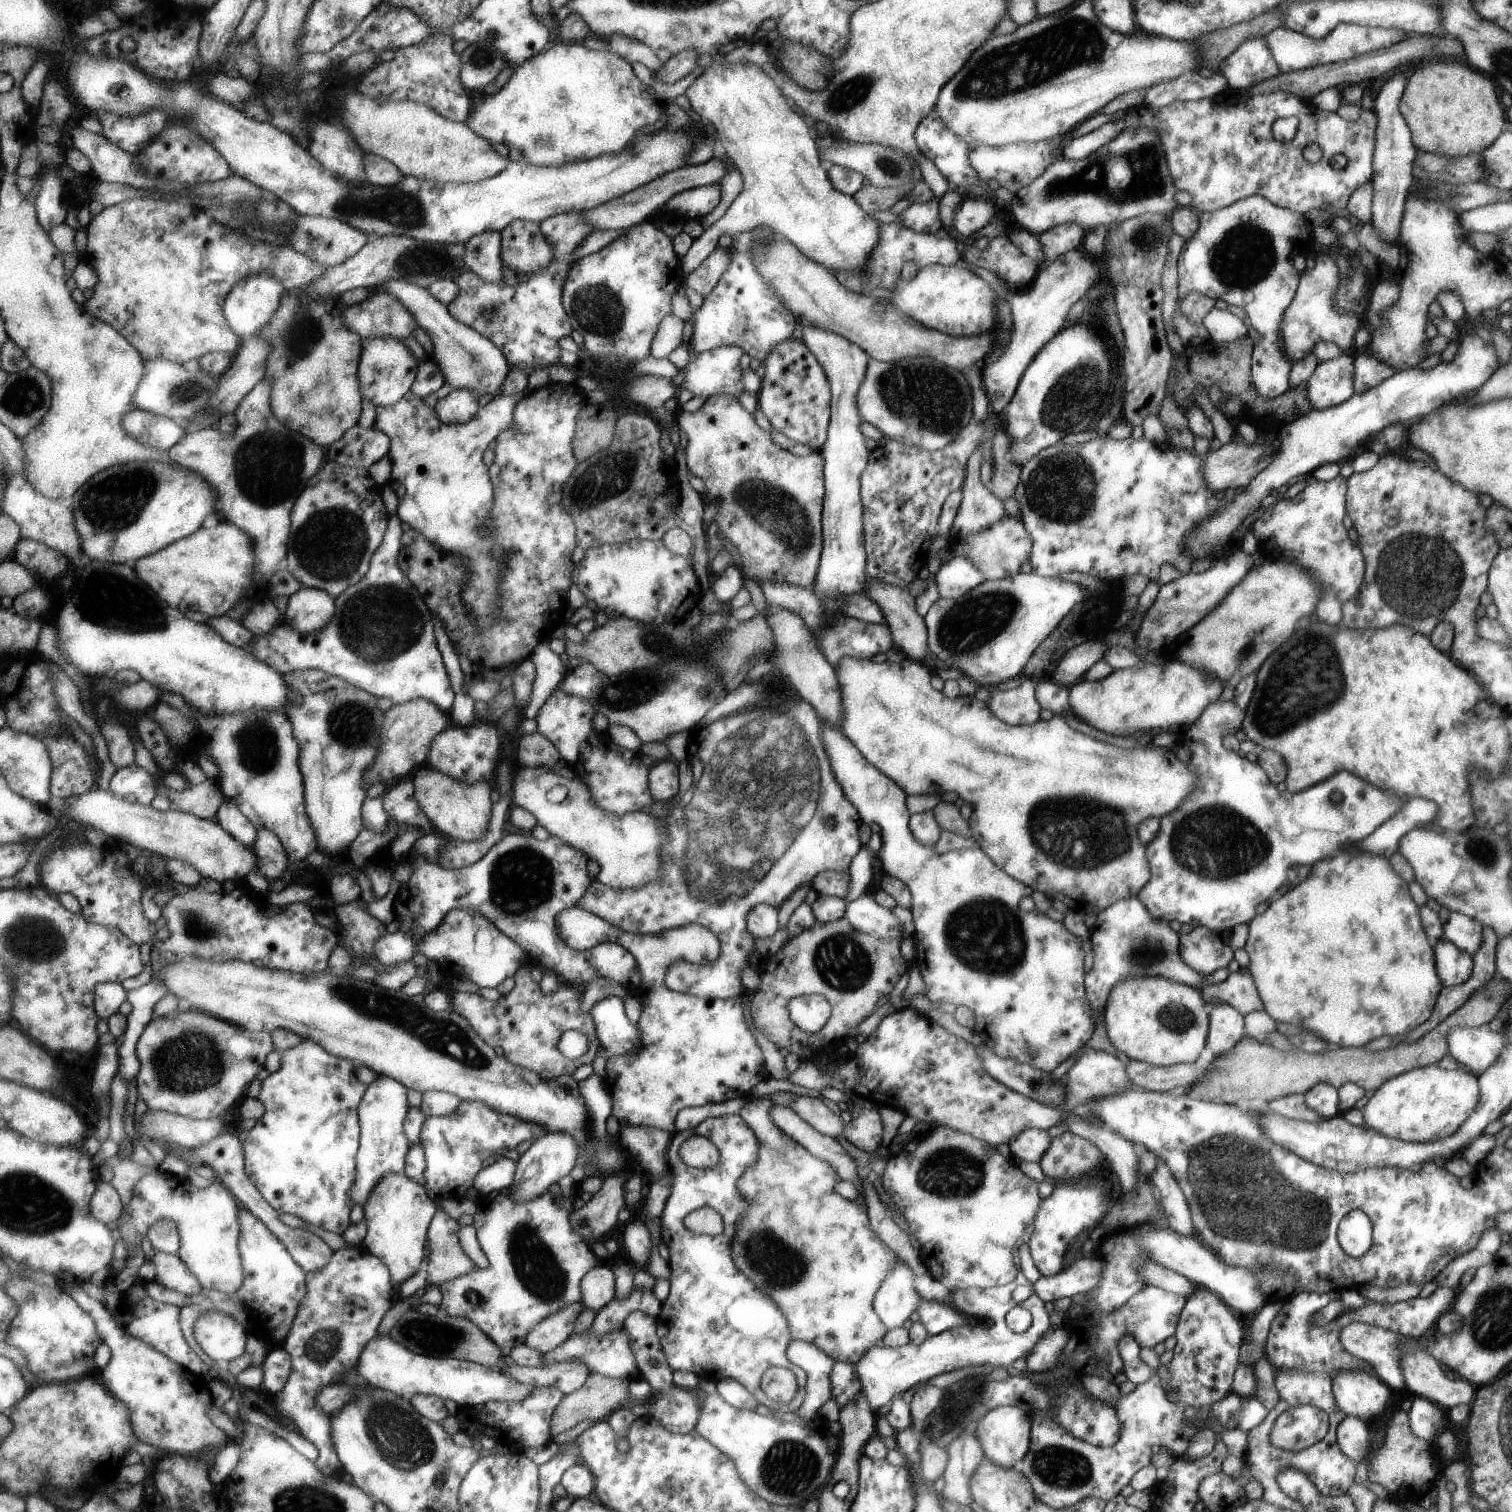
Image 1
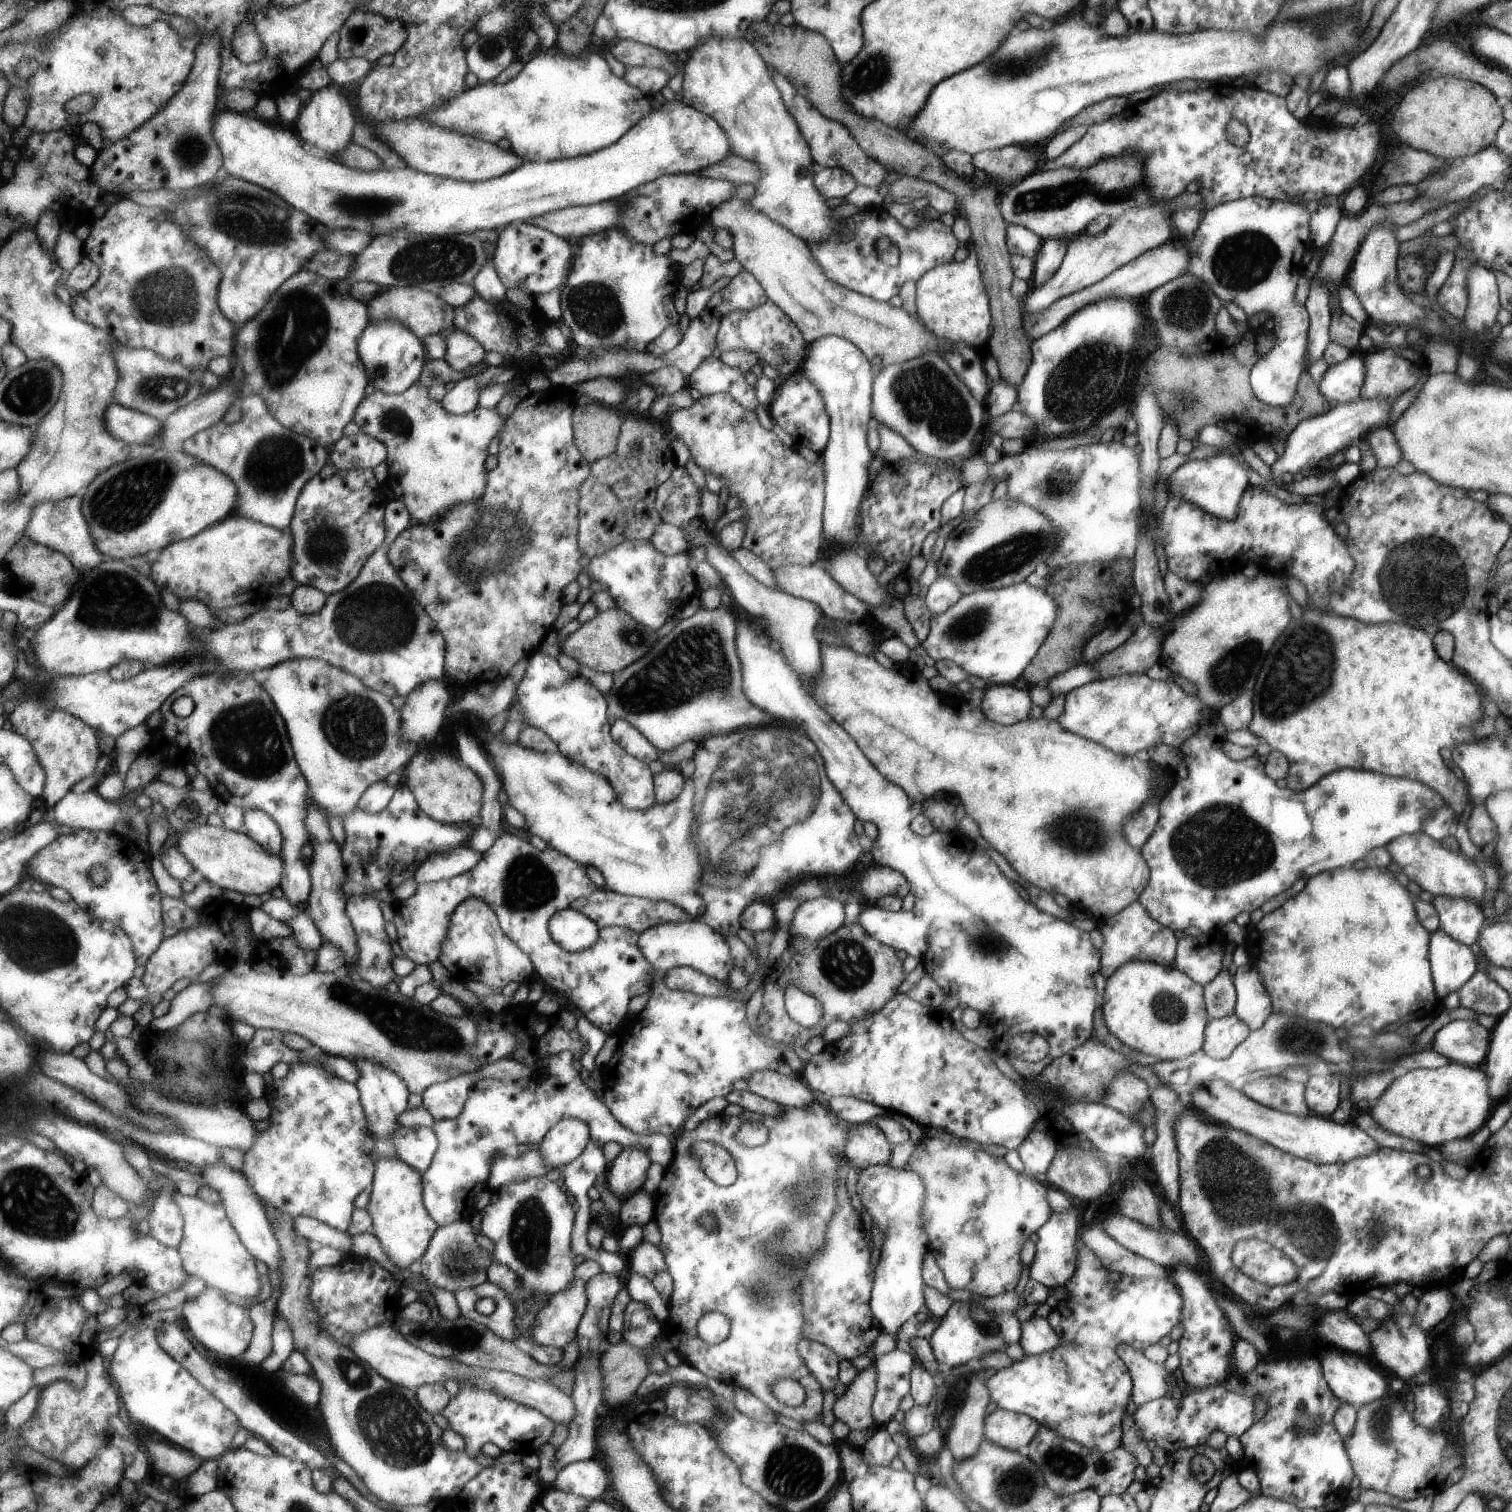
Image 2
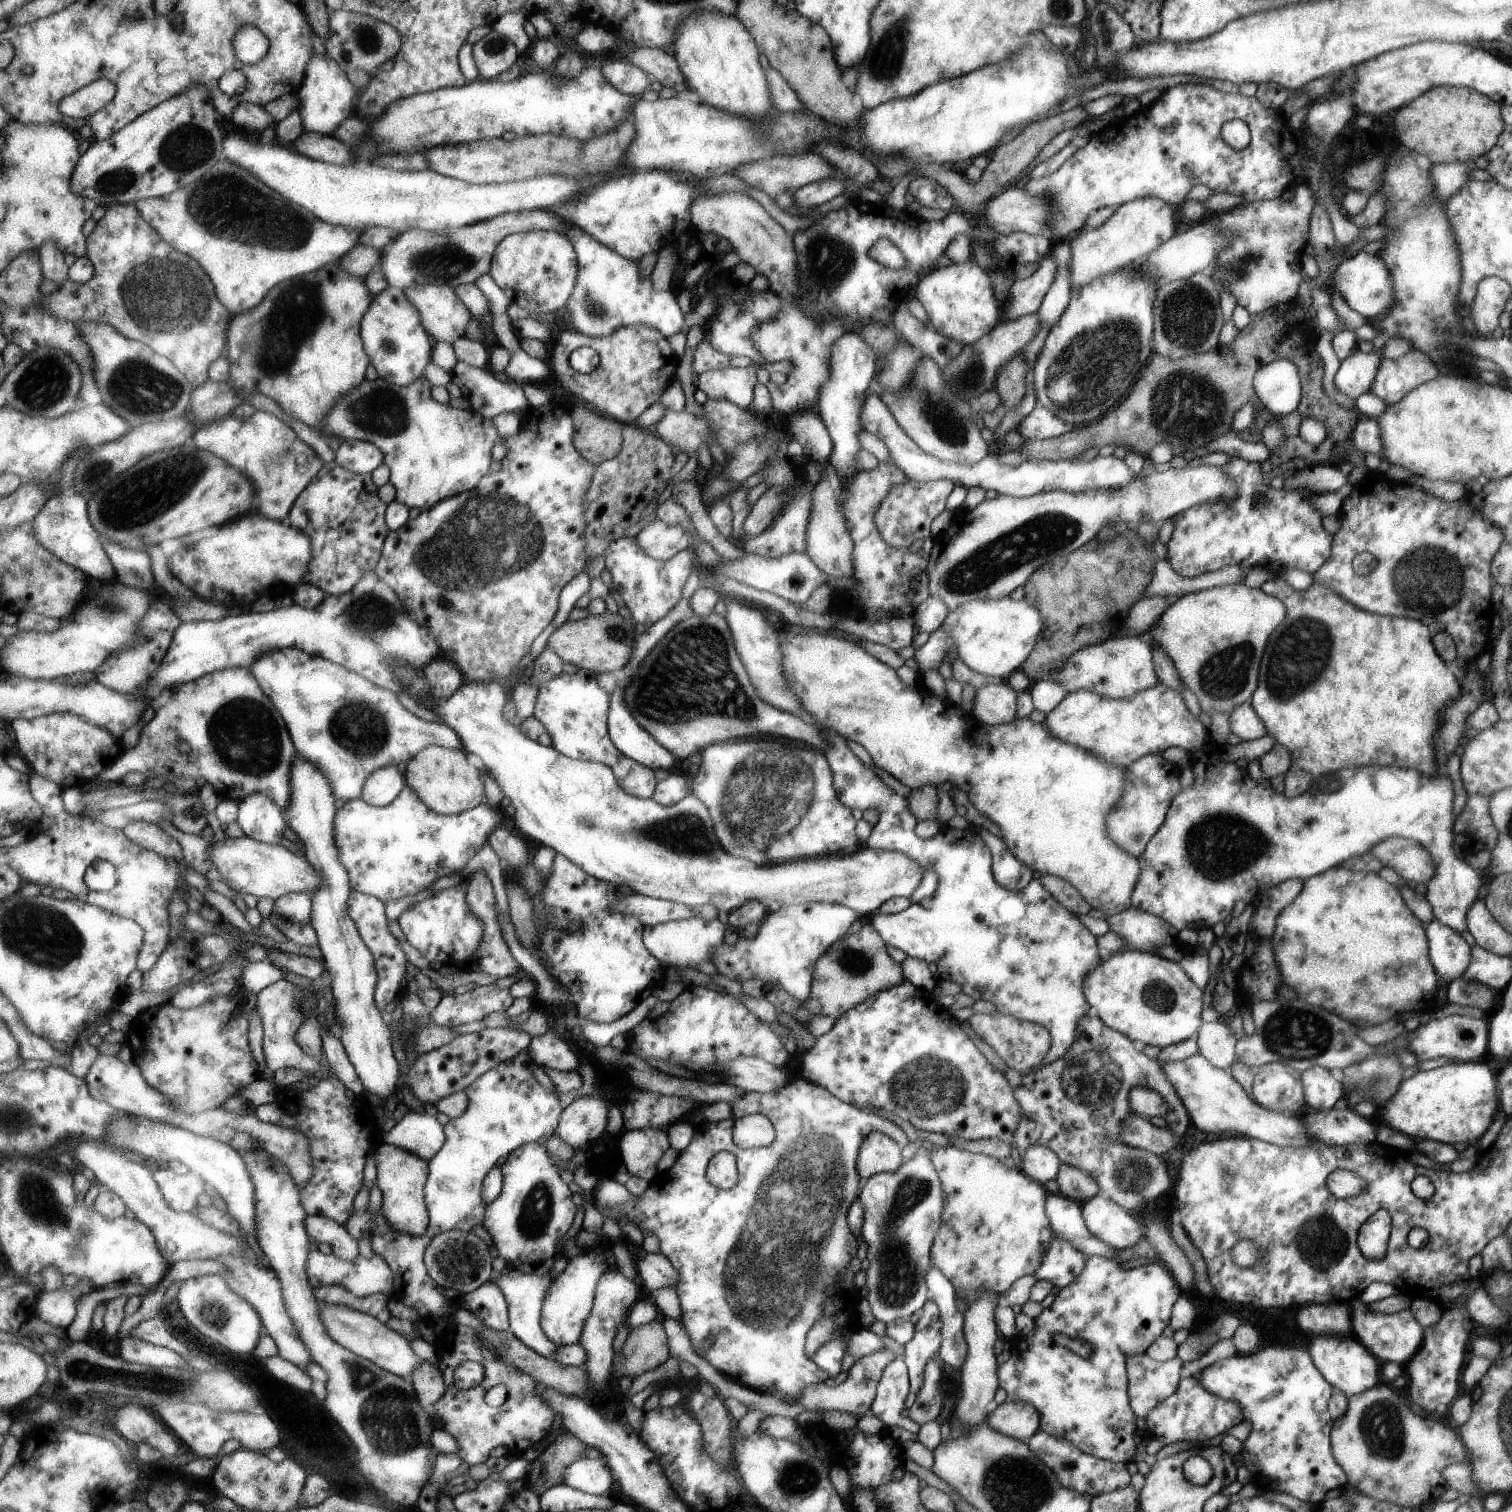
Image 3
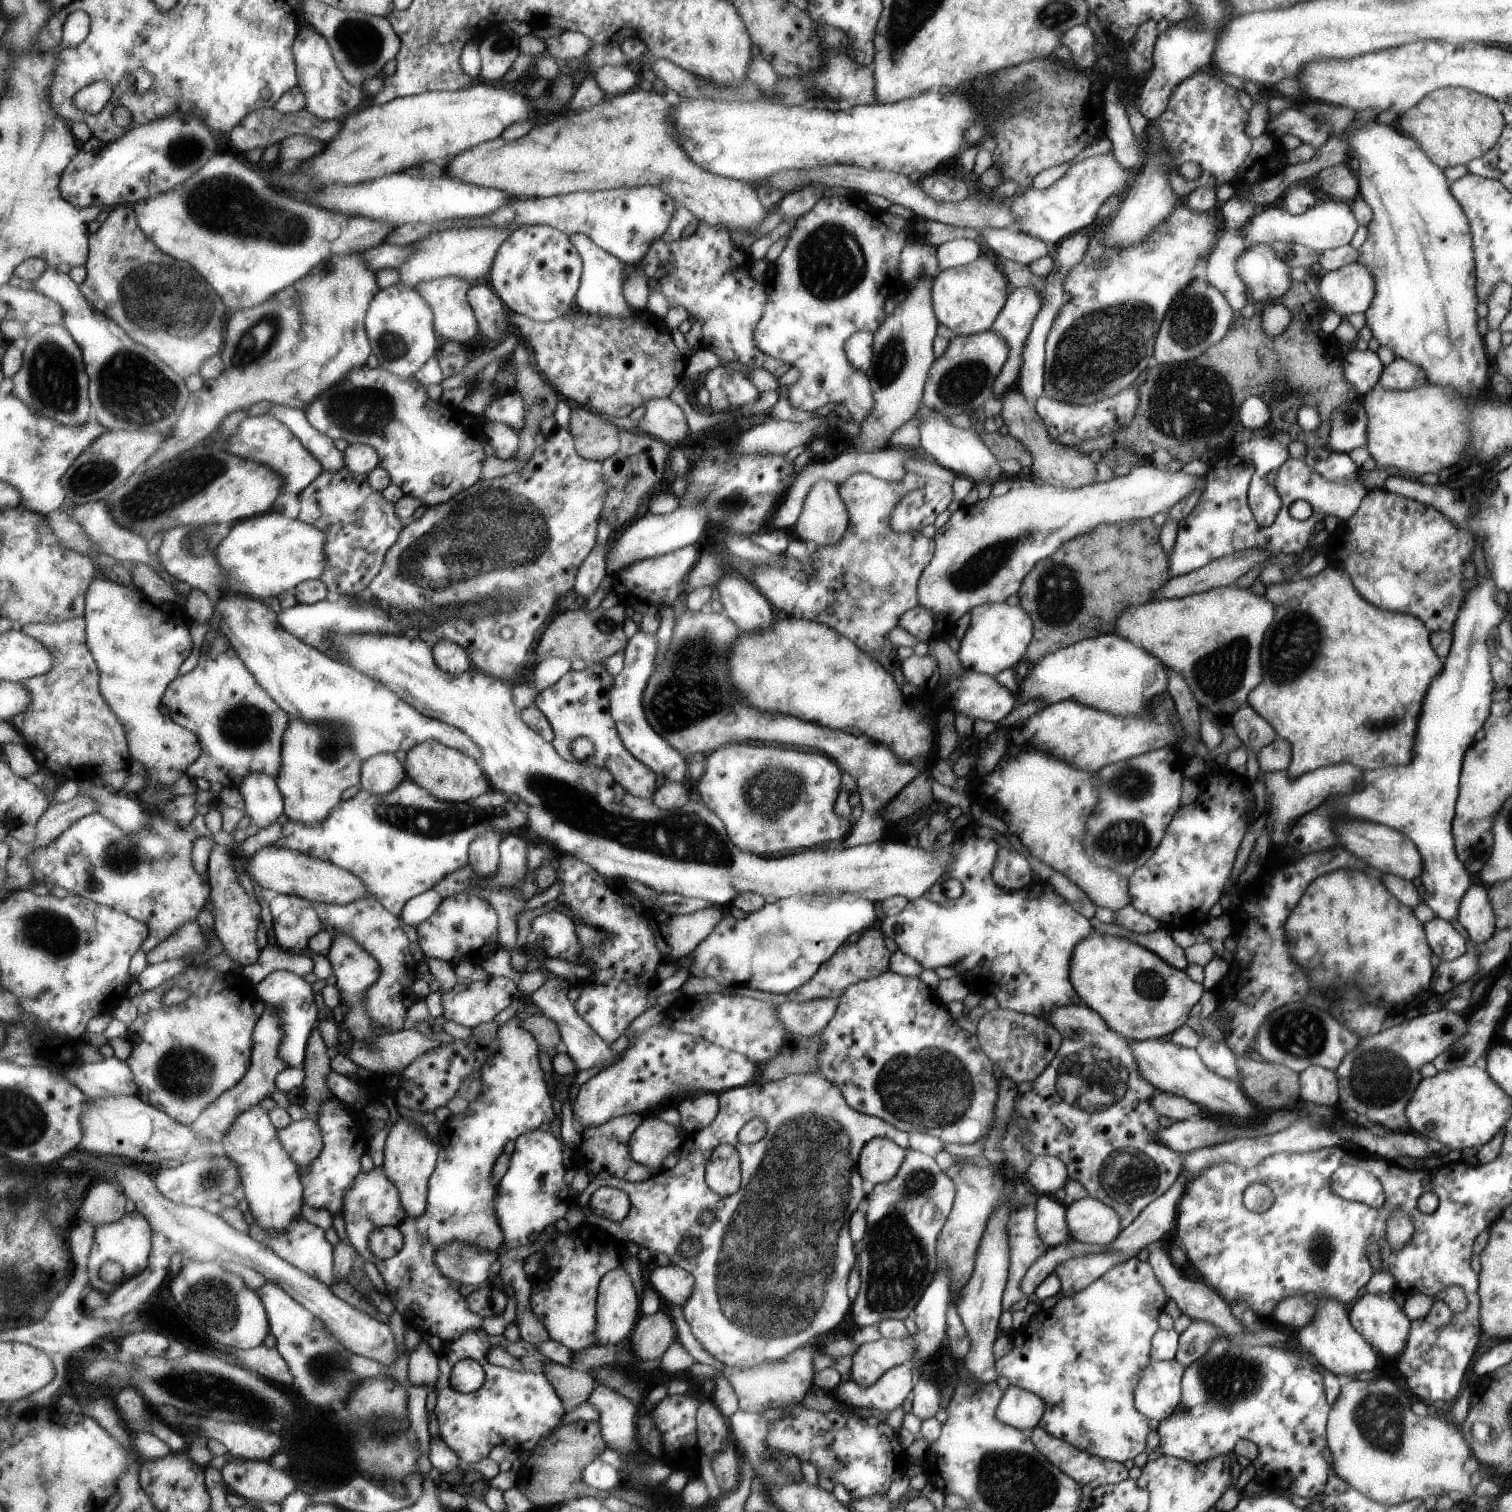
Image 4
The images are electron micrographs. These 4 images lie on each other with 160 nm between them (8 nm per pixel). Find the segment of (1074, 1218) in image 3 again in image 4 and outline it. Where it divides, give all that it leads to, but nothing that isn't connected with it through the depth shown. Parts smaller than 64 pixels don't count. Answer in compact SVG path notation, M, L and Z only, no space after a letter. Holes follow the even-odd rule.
M1038 1195L1035 1210L1035 1226L1039 1238L1047 1247L1071 1240L1066 1227L1066 1204L1056 1200L1053 1195Z

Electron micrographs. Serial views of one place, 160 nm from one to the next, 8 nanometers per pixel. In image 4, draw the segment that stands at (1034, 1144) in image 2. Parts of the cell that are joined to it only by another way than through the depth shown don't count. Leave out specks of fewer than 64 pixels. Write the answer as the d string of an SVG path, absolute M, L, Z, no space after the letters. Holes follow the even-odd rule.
M1035 1155L1022 1179L1038 1195L1053 1195L1055 1190L1066 1184L1068 1178L1069 1172L1062 1159L1051 1155Z

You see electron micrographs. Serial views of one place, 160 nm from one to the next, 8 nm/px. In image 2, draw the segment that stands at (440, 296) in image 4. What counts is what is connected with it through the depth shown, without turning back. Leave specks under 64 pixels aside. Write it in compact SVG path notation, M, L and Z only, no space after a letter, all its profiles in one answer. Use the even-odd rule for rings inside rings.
M391 287L381 291L369 304L370 320L384 321L399 319L403 321L419 338L429 334L440 334L448 329L455 329L455 307L445 302L439 295L415 287Z

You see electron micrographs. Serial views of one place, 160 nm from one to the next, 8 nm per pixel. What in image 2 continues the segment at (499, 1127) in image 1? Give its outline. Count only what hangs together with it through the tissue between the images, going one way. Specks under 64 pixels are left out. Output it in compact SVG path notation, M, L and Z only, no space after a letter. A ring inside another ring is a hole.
M573 1068L575 1078L561 1082L548 1076L538 1082L532 1074L524 1079L483 1077L473 1084L463 1112L454 1119L437 1121L433 1128L440 1140L431 1166L424 1172L424 1203L441 1227L457 1221L469 1221L478 1212L479 1193L489 1189L493 1163L503 1157L507 1146L528 1144L536 1147L546 1134L564 1118L577 1117L592 1128L592 1139L601 1146L616 1141L623 1147L644 1148L654 1163L667 1168L674 1159L674 1138L661 1133L642 1135L623 1126L605 1101L599 1100L585 1084L584 1072Z

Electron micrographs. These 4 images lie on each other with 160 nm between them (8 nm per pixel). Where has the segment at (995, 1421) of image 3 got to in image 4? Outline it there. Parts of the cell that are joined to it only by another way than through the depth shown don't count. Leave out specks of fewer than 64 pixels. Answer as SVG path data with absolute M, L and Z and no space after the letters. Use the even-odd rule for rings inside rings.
M1015 1385L1008 1386L995 1409L999 1422L1017 1430L1035 1428L1044 1412L1045 1403L1039 1395Z

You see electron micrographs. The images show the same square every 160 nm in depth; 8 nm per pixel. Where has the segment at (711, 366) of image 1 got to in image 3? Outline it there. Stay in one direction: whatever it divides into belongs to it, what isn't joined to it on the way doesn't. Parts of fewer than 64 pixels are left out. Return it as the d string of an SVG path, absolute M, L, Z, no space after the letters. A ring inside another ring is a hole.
M752 363L715 369L695 376L695 386L707 394L708 399L732 402L743 410L749 409L756 383L756 369Z

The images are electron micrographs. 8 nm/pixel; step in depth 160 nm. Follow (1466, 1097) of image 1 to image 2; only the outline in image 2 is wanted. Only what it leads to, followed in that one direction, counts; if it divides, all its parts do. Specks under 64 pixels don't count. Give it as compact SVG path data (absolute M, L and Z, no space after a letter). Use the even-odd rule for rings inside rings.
M1451 1061L1434 1069L1410 1070L1394 1078L1393 1082L1383 1089L1383 1094L1378 1096L1368 1109L1372 1119L1388 1132L1411 1138L1425 1147L1438 1147L1444 1142L1465 1139L1465 1136L1473 1135L1473 1132L1477 1132L1483 1124L1486 1124L1487 1114L1491 1110L1489 1080L1486 1074L1483 1074L1483 1070L1453 1064Z

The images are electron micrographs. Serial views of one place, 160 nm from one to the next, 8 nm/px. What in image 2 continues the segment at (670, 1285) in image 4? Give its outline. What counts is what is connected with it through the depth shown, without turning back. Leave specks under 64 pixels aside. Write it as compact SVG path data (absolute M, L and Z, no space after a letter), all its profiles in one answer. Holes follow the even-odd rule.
M643 1241L628 1257L631 1271L653 1280L661 1271L668 1270L666 1254L660 1245Z

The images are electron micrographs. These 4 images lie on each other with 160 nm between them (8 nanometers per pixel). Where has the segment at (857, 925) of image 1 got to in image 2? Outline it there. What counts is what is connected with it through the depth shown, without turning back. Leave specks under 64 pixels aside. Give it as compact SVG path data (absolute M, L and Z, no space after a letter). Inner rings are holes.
M866 904L856 923L880 943L903 950L907 957L919 961L927 950L925 923L912 910L888 911L877 904Z

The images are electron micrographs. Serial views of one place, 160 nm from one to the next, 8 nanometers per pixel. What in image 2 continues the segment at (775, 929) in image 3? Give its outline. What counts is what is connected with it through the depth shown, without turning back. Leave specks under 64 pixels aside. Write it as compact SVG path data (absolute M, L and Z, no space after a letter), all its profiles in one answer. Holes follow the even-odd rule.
M817 897L802 903L794 909L787 924L789 942L793 939L816 941L834 933L845 924L843 903L827 897ZM793 985L785 990L785 1007L787 1014L801 1027L812 1027L822 1016L820 1002Z

